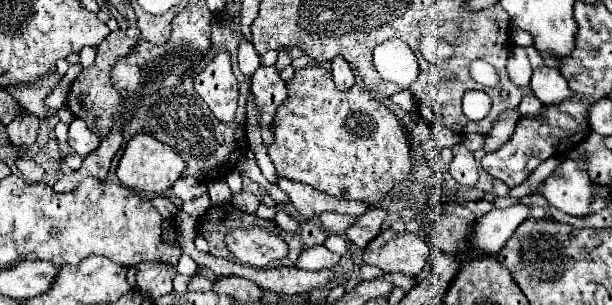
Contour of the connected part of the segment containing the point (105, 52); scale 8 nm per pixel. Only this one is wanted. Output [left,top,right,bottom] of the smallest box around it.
[66,27,140,135]

